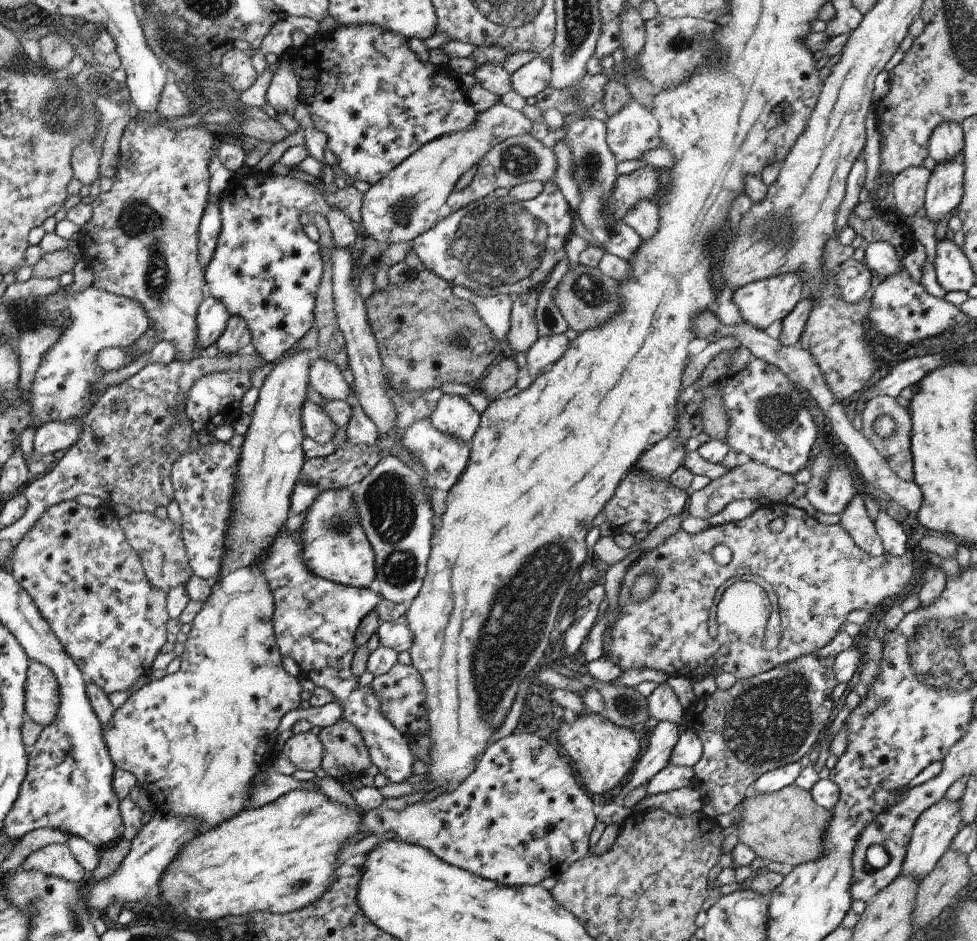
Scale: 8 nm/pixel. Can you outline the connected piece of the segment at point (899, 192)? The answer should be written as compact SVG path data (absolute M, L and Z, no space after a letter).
M924 165L908 167L890 182L894 204L898 214L908 217L916 214L925 203L925 192L931 171Z

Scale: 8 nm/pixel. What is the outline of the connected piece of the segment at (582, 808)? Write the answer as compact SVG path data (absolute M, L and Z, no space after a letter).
M512 733L510 736L488 746L475 769L454 790L448 790L436 796L433 800L422 799L412 805L406 806L403 810L380 810L378 808L369 810L363 813L364 819L361 820L361 832L362 836L367 837L375 834L375 832L378 832L382 828L387 834L392 834L394 837L398 836L404 842L420 845L431 850L439 859L444 860L448 864L470 871L476 876L493 880L498 884L506 885L507 887L539 885L544 878L550 876L558 877L563 872L566 872L566 869L572 866L574 862L588 856L590 851L590 833L598 821L597 815L594 814L594 810L596 809L596 804L588 796L588 792L582 788L581 783L576 782L576 776L572 772L570 762L566 762L552 744L536 736L535 733Z

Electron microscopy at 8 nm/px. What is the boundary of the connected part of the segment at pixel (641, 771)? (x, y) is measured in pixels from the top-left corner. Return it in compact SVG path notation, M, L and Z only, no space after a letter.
M659 721L658 725L649 730L650 743L646 753L636 760L630 781L621 788L618 800L623 799L632 790L644 786L655 775L669 764L674 745L678 742L677 724L670 721Z

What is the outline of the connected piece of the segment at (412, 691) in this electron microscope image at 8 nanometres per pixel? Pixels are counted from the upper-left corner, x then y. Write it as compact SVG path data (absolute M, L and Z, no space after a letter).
M396 663L386 674L375 677L369 686L380 700L382 714L404 736L414 738L429 732L423 678L414 665Z

